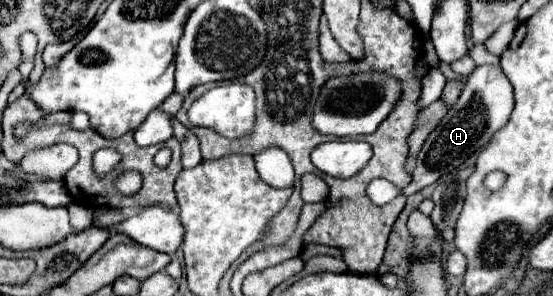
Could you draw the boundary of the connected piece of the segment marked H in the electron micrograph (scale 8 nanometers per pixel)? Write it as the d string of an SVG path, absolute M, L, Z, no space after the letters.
M493 64L477 66L473 76L467 78L467 84L465 84L457 104L453 104L449 108L449 112L445 114L441 124L425 140L423 150L419 152L419 158L417 158L417 168L413 172L413 180L407 188L398 190L385 179L374 179L366 188L368 197L375 205L381 206L398 195L411 196L411 194L419 192L421 188L437 182L439 176L459 168L469 156L483 150L489 144L491 136L507 124L511 110L513 110L513 86L511 86L509 78L505 76L505 72L501 70L501 66L493 66Z

